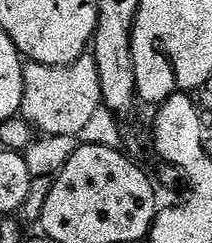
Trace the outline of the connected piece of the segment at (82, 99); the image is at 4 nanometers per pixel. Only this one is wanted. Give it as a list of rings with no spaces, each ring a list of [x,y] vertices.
[[[90,54],[80,57],[74,64],[64,66],[25,63],[23,84],[24,92],[19,111],[21,119],[45,137],[79,137],[94,112],[102,106],[97,62]]]

